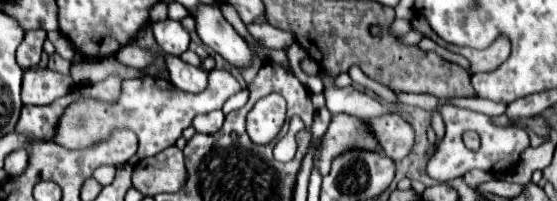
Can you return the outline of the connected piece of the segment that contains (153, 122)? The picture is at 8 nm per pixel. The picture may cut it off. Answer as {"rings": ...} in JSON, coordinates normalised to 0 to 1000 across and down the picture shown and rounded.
{"rings":[[[381,348],[373,368],[373,428],[359,468],[334,468],[312,418],[305,418],[305,398],[291,398],[280,378],[251,378],[219,418],[215,488],[205,517],[169,488],[140,488],[136,507],[129,507],[111,557],[93,697],[111,736],[151,746],[169,716],[180,716],[183,697],[194,697],[212,637],[233,637],[248,677],[244,776],[269,786],[291,756],[294,736],[312,726],[312,706],[327,677],[327,647],[338,637],[355,567],[395,547],[402,507],[431,448],[434,438],[427,398],[406,348]]]}

